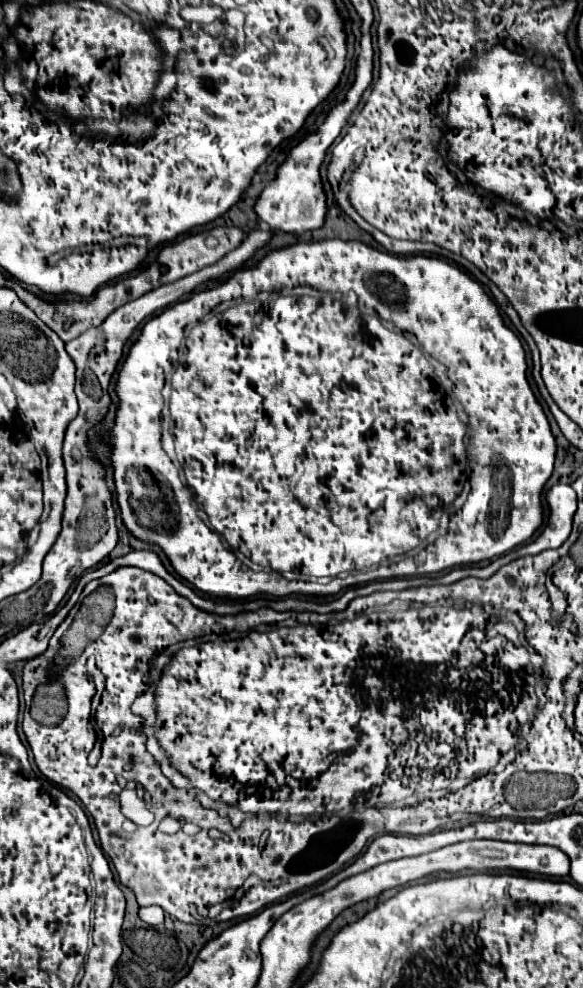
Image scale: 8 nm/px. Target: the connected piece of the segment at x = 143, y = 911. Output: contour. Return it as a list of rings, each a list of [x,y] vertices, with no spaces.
[[[153,905],[153,907],[141,907],[141,909],[139,909],[139,917],[141,917],[147,925],[151,925],[151,927],[161,927],[165,915],[163,915],[163,909],[161,909],[161,907]]]

